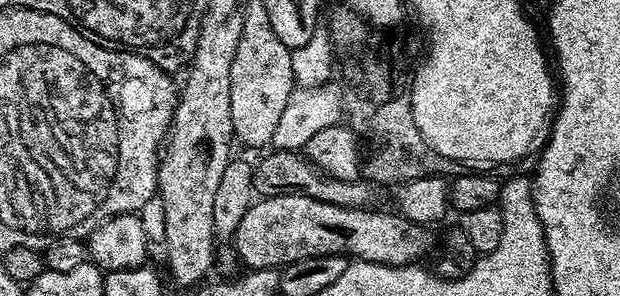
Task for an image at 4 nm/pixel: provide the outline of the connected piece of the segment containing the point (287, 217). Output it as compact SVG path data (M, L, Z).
M271 193L268 199L262 199L262 197L256 198L250 209L245 213L245 217L241 217L241 225L237 225L235 230L235 238L233 240L233 246L235 248L235 254L240 264L244 263L244 268L256 271L257 269L265 269L266 267L277 267L284 268L289 263L296 263L302 259L320 259L325 255L341 255L344 257L350 257L355 261L362 261L365 263L413 263L418 264L423 261L423 258L433 252L437 247L437 239L431 236L432 228L422 223L414 223L409 221L405 216L396 213L394 210L391 211L379 211L380 209L368 209L365 207L342 207L341 205L329 205L325 201L317 201L313 197L308 195L301 195L298 193Z

